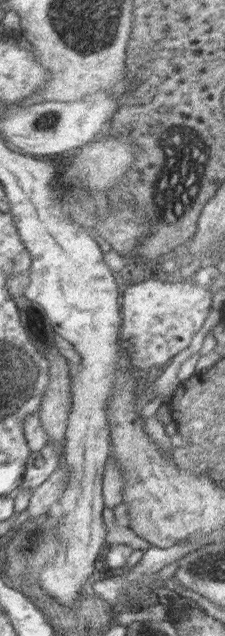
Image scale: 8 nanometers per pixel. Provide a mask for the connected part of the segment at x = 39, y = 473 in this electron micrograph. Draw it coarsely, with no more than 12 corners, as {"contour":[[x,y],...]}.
{"contour":[[61,450],[31,452],[19,488],[34,490],[57,472]]}

